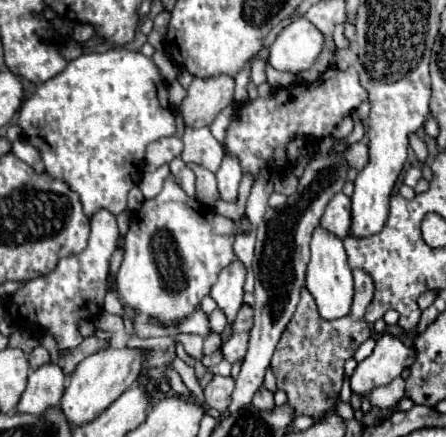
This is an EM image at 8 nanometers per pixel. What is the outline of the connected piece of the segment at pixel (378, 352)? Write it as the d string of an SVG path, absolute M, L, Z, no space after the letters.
M384 333L376 341L374 353L358 363L354 375L350 377L352 393L364 397L376 387L388 385L392 379L400 377L400 373L410 367L416 359L416 351L408 349L396 337Z

